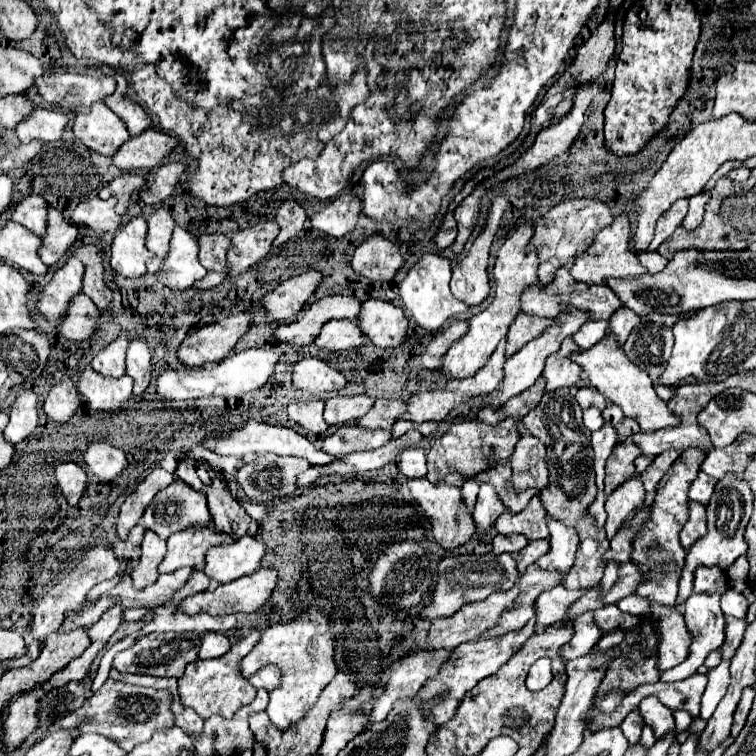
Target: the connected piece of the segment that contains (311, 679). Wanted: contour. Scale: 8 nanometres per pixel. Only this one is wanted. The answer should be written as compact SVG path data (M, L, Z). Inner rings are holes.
M308 606L306 612L296 620L288 624L276 624L262 632L262 638L258 646L240 662L240 670L243 678L249 679L264 664L276 664L282 670L282 680L276 690L270 692L270 704L266 708L266 714L270 716L270 722L278 730L288 730L292 724L306 718L308 710L316 704L316 698L328 686L328 682L336 674L334 664L334 636L330 632L328 616L316 608Z

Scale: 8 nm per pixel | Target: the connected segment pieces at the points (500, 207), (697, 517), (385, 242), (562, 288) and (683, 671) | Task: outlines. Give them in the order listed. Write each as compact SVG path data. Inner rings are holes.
M500 196L492 202L486 228L474 240L468 256L462 258L452 268L452 282L450 282L452 294L458 300L466 302L468 306L480 304L490 294L490 280L488 280L488 272L486 272L488 270L488 252L490 252L494 234L498 230L500 218L506 210L506 204L508 204L508 200L504 196Z
M690 502L690 518L680 532L680 542L688 550L692 542L702 538L704 534L706 534L706 506L698 502Z
M376 234L362 242L352 258L352 270L374 282L394 280L400 266L402 266L400 248L382 234Z
M560 270L546 288L540 288L538 284L530 286L522 294L522 312L532 314L532 316L552 316L552 318L556 318L556 316L560 316L560 312L564 312L564 306L572 306L580 312L586 312L590 316L590 320L610 320L610 316L618 308L624 306L608 286L596 286L596 284L588 286L584 282L576 282L570 274L564 274L564 272L566 270Z
M700 566L696 570L696 580L694 580L694 590L690 598L684 604L684 620L688 626L688 632L691 636L688 658L675 666L674 668L663 672L660 680L663 682L682 681L697 672L697 669L703 665L706 657L711 652L722 646L725 638L725 618L720 610L720 598L724 590L730 590L730 582L724 570L720 568L706 568Z

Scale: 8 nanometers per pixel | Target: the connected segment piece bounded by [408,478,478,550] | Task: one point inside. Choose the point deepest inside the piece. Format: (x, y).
(452, 526)

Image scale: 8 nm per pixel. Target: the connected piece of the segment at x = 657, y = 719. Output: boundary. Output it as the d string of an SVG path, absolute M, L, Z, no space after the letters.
M648 696L640 702L638 706L640 716L644 718L646 726L650 726L654 730L656 740L662 738L662 734L668 734L668 730L674 728L674 718L672 718L672 710L666 708L662 702L658 702L658 698Z

